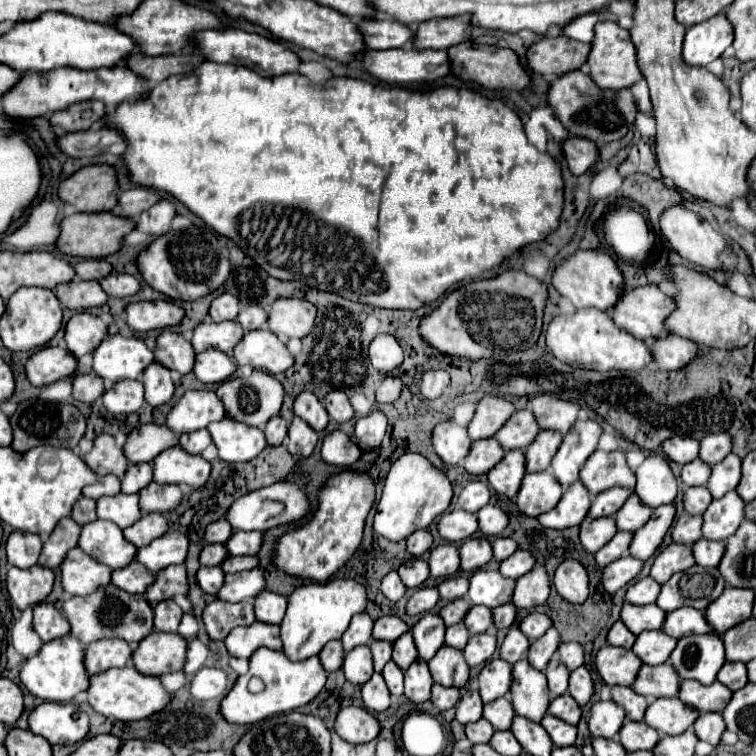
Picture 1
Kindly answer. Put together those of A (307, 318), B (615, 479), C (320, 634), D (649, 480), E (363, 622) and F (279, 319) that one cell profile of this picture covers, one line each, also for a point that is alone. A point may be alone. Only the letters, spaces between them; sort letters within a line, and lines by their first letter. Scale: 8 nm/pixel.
A F
B
C
D
E

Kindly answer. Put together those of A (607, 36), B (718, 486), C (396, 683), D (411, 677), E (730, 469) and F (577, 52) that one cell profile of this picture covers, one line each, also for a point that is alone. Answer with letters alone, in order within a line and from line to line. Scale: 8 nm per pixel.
A
B E
C
D
F

